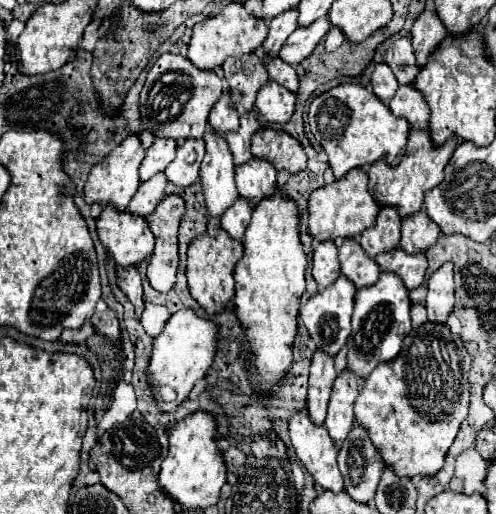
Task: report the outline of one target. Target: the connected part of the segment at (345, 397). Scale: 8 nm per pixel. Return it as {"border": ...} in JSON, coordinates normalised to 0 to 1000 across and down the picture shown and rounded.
{"border":[[[692,722],[675,737],[667,780],[663,780],[663,804],[655,815],[655,831],[671,862],[688,862],[692,854],[700,854],[712,831],[716,819],[712,788],[716,788],[716,772],[724,768],[724,757],[728,757],[724,737],[704,722]]]}

